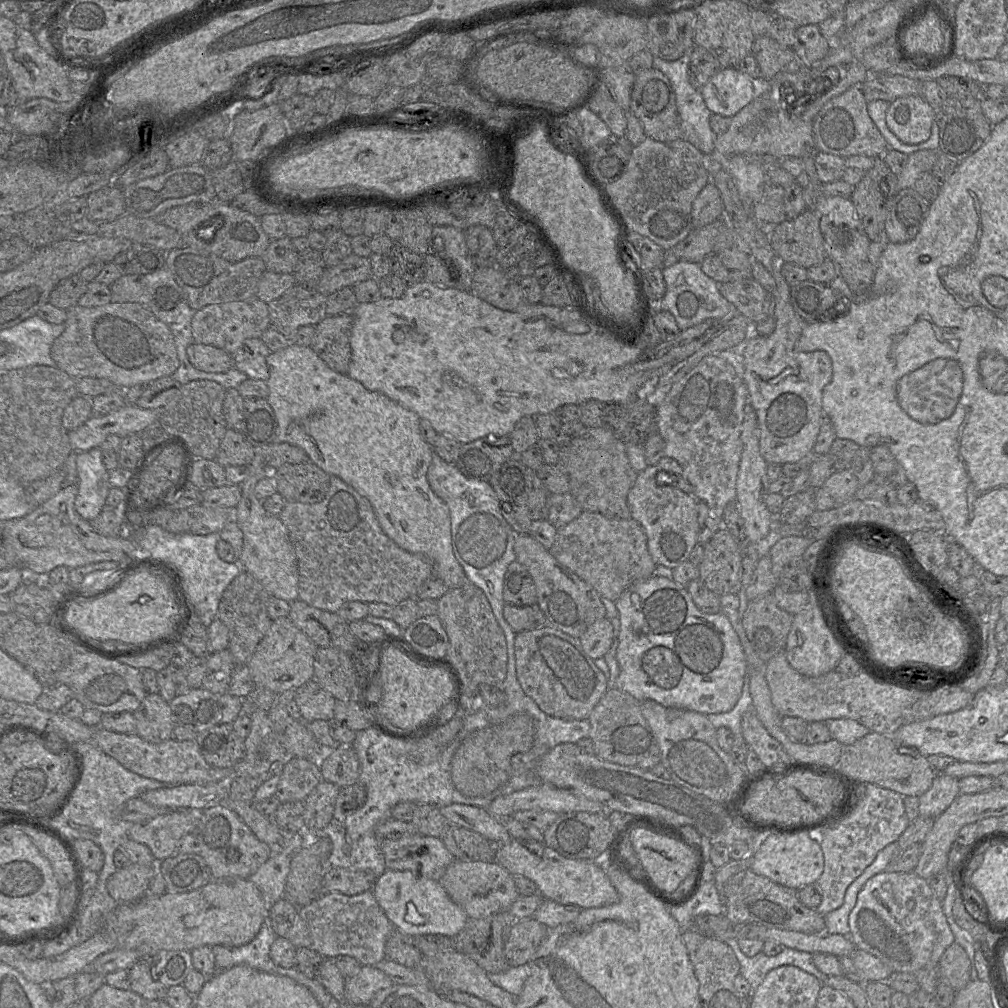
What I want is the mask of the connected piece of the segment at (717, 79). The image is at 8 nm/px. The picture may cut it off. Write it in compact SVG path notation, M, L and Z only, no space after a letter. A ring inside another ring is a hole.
M720 68L701 88L712 114L733 117L758 95L760 84L737 68Z

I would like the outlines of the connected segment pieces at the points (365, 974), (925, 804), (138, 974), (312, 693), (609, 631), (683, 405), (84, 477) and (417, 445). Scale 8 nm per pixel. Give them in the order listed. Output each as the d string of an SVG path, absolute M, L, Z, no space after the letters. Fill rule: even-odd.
M362 966L355 976L345 979L346 1006L369 1005L380 990L394 985L392 980L375 966Z
M936 773L931 787L919 797L919 816L937 818L960 794L959 779Z
M139 959L127 971L130 990L147 1001L165 999L168 988L152 978L148 959Z
M314 679L295 689L294 700L299 707L302 721L310 723L315 720L334 720L336 698Z
M609 619L594 622L579 638L585 653L594 659L603 658L614 641L614 630Z
M710 354L702 357L694 366L689 366L684 361L674 364L668 371L661 374L654 383L645 390L645 395L650 395L656 407L658 415L658 433L665 441L664 455L675 459L682 468L683 478L692 486L693 496L698 501L703 501L715 516L723 517L725 506L732 500L736 500L736 484L741 453L743 449L741 432L744 419L744 408L748 403L748 391L743 379L738 375L733 365L733 359L725 358L719 354Z
M97 447L77 452L77 513L86 521L94 520L104 509L109 490L109 471L103 464L102 450Z
M290 343L284 349L271 352L267 357L267 365L269 368L269 378L266 383L269 388L269 394L266 400L272 407L278 422L275 443L289 443L302 448L309 456L311 462L329 475L341 478L360 495L368 499L385 534L402 549L411 553L427 556L431 560L433 566L433 577L441 579L449 589L470 584L462 566L453 553L449 508L447 504L433 492L428 483L427 470L431 464L434 450L432 446L423 439L420 433L421 418L419 415L394 402L382 393L369 391L359 381L350 378L347 374L340 374L332 370L310 346L300 346L295 343Z

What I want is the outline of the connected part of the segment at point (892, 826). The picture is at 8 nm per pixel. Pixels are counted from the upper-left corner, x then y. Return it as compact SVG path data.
M852 783L849 790L849 803L845 812L825 831L818 832L819 843L824 855L824 869L817 880L822 890L822 900L815 909L820 915L839 908L844 902L848 886L859 877L874 861L879 851L896 842L908 827L910 821L906 815L903 796L871 783Z

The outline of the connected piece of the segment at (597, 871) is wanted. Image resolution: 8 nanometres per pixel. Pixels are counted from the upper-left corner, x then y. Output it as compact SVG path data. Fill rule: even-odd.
M517 839L498 844L495 862L513 876L524 876L538 887L544 898L562 905L575 905L581 909L611 905L619 900L619 895L608 878L603 863L595 860L574 860L560 855L545 846L542 855L536 855L524 847Z

